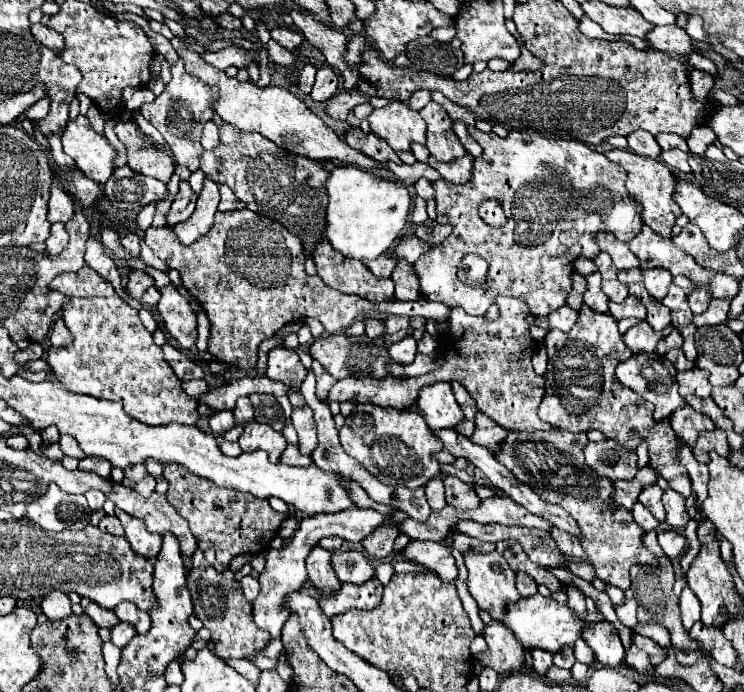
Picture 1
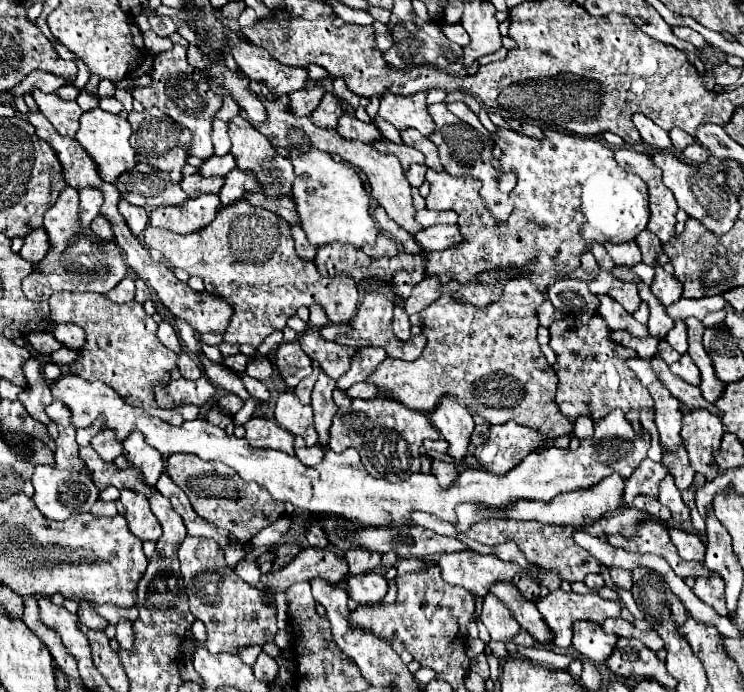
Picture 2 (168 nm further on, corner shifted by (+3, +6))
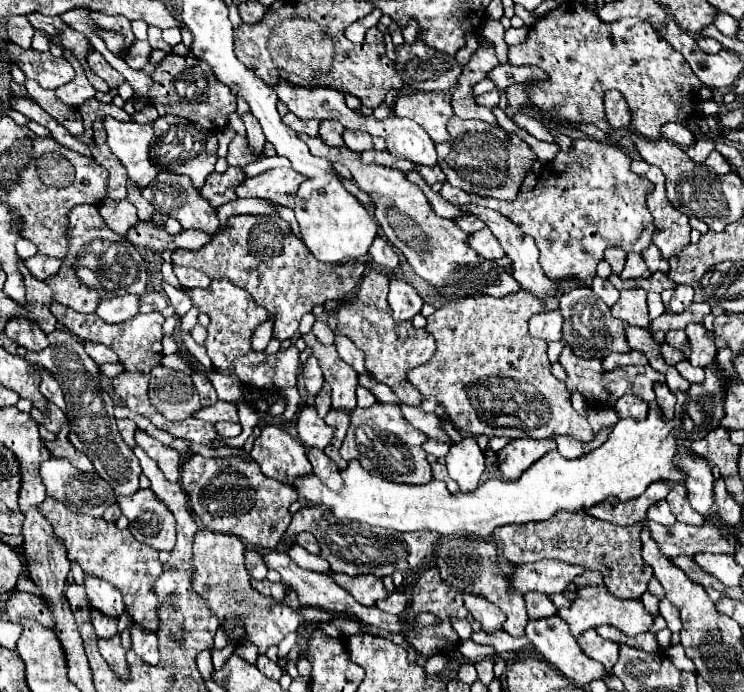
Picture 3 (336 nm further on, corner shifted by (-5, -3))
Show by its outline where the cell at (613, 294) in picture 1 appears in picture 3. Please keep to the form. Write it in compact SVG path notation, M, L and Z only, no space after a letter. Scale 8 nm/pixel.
M595 277L595 279L593 279L591 289L593 289L593 293L595 293L601 301L605 301L609 307L611 307L611 305L615 305L615 301L619 299L619 291L617 291L617 289L607 281L607 279Z

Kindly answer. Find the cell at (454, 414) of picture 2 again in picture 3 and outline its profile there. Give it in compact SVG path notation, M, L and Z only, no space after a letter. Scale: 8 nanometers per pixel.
M463 437L461 441L453 443L445 463L451 479L459 483L461 491L475 489L485 471L485 457L473 437Z

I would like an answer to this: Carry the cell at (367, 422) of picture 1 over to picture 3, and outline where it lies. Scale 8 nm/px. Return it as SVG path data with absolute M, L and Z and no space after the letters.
M373 403L369 409L353 409L347 435L341 445L343 459L357 459L361 465L375 477L383 477L393 483L427 483L433 479L431 467L427 463L427 453L423 451L423 443L429 437L415 429L401 413L399 405L383 405Z

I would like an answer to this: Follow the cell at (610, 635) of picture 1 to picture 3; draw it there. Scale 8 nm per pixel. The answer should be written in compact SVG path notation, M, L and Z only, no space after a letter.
M595 629L583 631L583 633L579 635L577 643L579 643L581 651L583 651L587 657L591 657L591 659L603 663L605 671L611 671L611 669L613 669L613 665L615 665L615 661L617 661L617 657L619 657L619 645L617 645L617 643L613 643L613 641L609 641L609 639L603 639Z

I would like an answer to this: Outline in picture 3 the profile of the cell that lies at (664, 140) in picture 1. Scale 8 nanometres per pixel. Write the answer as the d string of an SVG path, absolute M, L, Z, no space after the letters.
M697 139L689 149L687 149L687 155L695 161L695 163L703 163L707 159L707 155L715 149L715 145L707 139Z

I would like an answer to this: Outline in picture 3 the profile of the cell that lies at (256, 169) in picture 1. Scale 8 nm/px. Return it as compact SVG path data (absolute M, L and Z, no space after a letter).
M245 113L241 117L245 121L245 127L247 127L247 141L249 141L249 149L253 151L255 157L261 157L263 155L263 147L267 143L263 131L261 131L261 125L255 121L255 117L251 117L251 113Z

